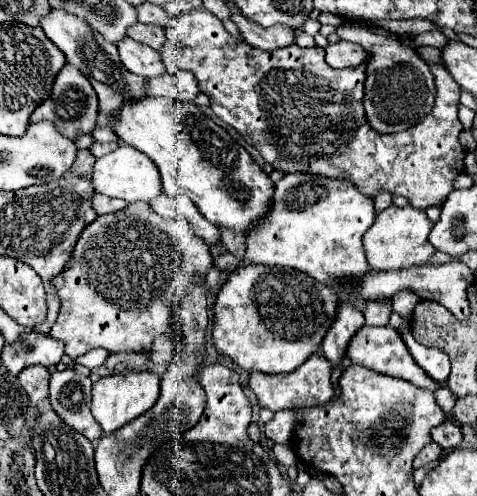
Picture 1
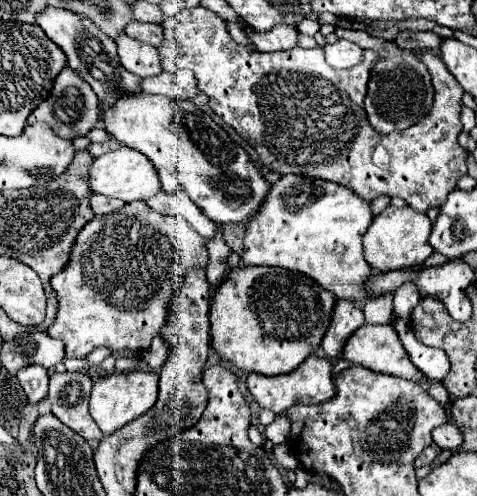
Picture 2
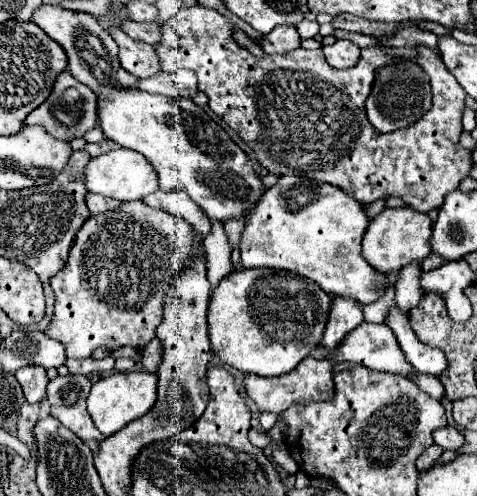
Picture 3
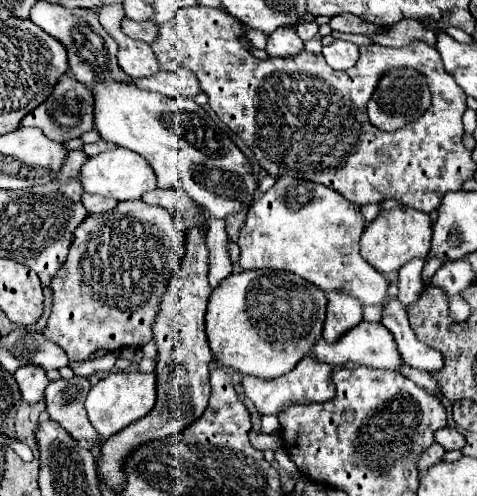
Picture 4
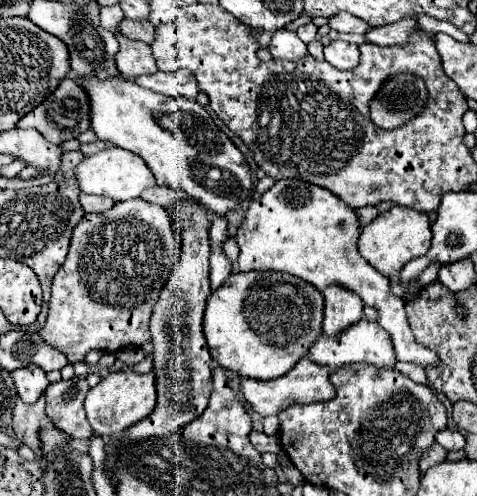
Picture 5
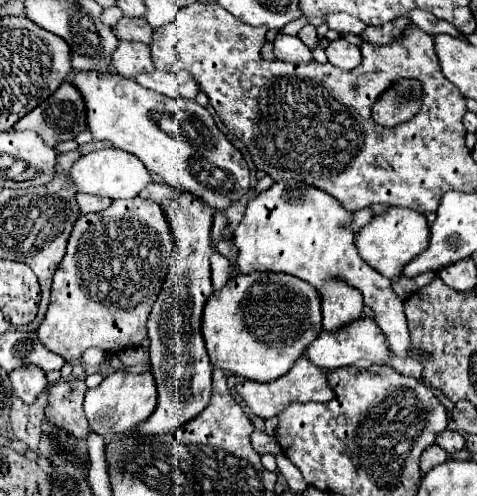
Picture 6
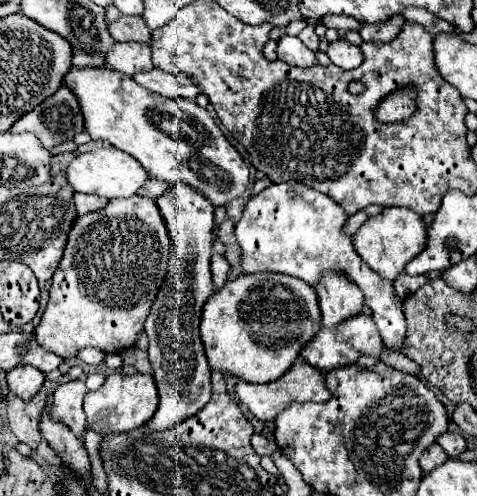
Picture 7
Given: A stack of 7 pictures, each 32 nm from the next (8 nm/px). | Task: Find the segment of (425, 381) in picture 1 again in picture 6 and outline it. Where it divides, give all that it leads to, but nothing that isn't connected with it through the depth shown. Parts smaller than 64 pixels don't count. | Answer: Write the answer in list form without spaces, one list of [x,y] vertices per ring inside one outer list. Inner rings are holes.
[[[360,318],[360,320],[354,320],[352,324],[346,324],[344,328],[340,328],[338,332],[330,334],[330,332],[322,332],[320,338],[316,338],[308,350],[306,350],[306,356],[310,362],[314,362],[316,366],[320,368],[326,368],[326,370],[336,370],[336,368],[342,368],[342,366],[350,366],[362,358],[370,360],[372,364],[388,364],[390,358],[394,356],[392,350],[388,348],[388,342],[384,340],[384,332],[380,332],[380,326],[370,320],[370,318]]]

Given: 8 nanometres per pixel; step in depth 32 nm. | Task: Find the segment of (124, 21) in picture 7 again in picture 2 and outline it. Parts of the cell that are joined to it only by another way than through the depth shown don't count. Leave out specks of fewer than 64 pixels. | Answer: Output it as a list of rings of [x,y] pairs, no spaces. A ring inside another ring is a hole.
[[[132,22],[126,26],[126,34],[138,42],[150,44],[154,48],[158,48],[164,40],[164,32],[160,24],[142,24],[142,22]]]

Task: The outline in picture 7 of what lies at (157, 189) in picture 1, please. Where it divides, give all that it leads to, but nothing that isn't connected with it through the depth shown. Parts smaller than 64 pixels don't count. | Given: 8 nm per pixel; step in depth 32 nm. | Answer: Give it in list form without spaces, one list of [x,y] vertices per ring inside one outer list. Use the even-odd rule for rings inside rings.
[[[112,146],[98,148],[88,154],[78,154],[78,158],[74,158],[72,164],[68,166],[68,182],[76,192],[96,194],[104,198],[130,198],[142,188],[142,184],[148,178],[150,176],[144,172],[142,164],[134,156]]]

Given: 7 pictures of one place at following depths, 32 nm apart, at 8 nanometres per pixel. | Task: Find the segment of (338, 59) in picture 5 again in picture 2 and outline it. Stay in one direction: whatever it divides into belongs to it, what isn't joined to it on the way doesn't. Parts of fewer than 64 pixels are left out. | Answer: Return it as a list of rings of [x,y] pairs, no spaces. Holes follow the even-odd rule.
[[[338,40],[336,44],[326,44],[326,62],[332,68],[352,68],[362,60],[362,48],[348,40]]]

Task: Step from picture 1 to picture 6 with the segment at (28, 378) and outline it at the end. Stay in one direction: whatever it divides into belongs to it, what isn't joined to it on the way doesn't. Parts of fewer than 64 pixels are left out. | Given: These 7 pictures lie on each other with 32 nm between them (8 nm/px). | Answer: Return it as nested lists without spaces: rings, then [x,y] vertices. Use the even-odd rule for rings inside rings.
[[[22,366],[10,372],[10,382],[14,388],[14,394],[22,398],[26,404],[32,404],[40,392],[46,390],[48,380],[46,374],[36,366]]]

